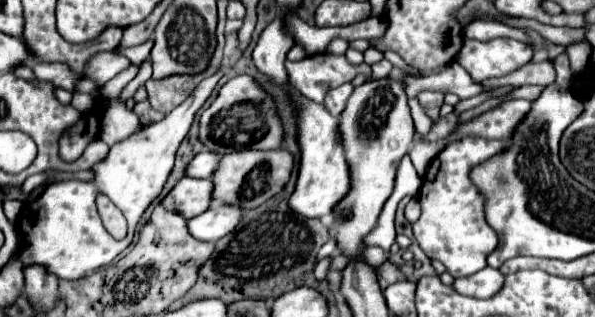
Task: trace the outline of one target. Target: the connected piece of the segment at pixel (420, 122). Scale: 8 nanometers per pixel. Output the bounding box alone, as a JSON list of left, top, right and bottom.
[408,99,432,139]

